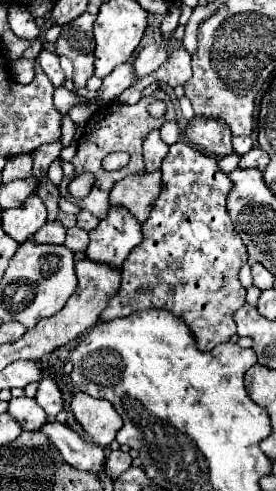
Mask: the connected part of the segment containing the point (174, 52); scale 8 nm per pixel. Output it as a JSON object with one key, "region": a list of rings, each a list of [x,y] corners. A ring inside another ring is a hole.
{"region":[[[183,45],[171,47],[171,57],[157,69],[157,73],[151,73],[149,77],[143,77],[137,81],[137,85],[147,87],[151,83],[165,83],[169,87],[185,85],[191,79],[191,55],[185,51]]]}

